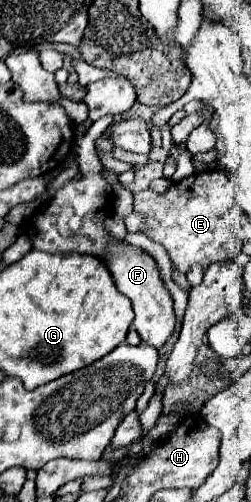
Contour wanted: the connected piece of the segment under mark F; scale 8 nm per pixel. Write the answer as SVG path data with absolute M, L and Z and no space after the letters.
M116 241L110 247L110 251L106 253L104 263L114 277L118 291L132 301L132 307L134 307L134 313L136 313L134 327L136 327L140 339L144 343L160 349L168 341L168 337L174 333L176 317L174 317L174 311L172 311L172 297L170 297L164 281L160 277L156 259L136 245L130 245L126 241Z

